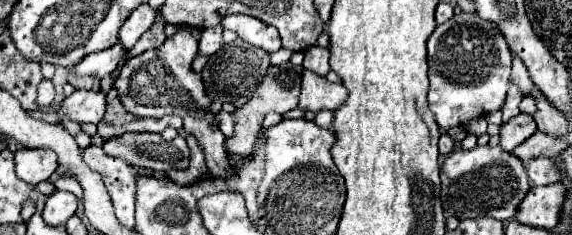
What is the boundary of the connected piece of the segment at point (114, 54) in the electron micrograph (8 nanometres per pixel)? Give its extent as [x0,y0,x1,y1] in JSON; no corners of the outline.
[72,45,126,79]

